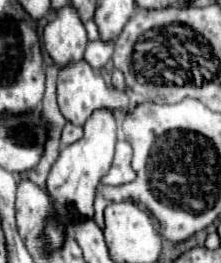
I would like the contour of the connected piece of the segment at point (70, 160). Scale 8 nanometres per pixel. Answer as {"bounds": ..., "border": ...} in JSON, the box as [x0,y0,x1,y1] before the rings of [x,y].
{"bounds":[47,109,117,219],"border":[[[97,109],[87,119],[83,129],[85,129],[85,135],[61,151],[59,159],[55,161],[55,165],[47,177],[47,187],[55,201],[55,207],[59,211],[59,219],[65,219],[65,211],[67,211],[65,205],[69,201],[75,203],[75,207],[79,209],[79,213],[83,217],[93,217],[93,199],[95,199],[97,185],[113,161],[113,151],[115,151],[115,143],[117,143],[115,113],[111,109]]]}

